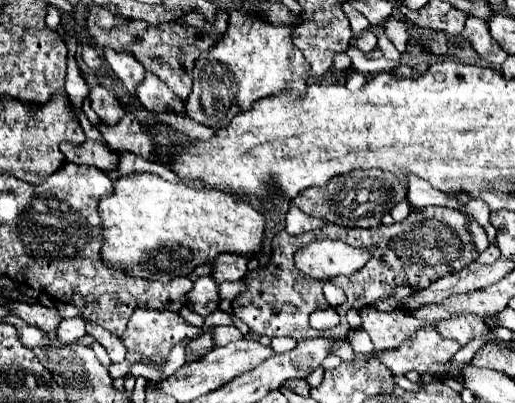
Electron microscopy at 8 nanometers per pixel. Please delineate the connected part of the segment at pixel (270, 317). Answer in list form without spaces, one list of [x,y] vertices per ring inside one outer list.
[[[286,231],[276,233],[274,239],[272,239],[272,259],[268,261],[268,265],[272,265],[272,271],[268,271],[266,267],[260,267],[260,269],[256,269],[256,275],[248,273],[244,277],[244,283],[248,285],[248,291],[244,291],[242,295],[238,295],[232,301],[232,313],[236,317],[240,317],[250,327],[250,333],[254,333],[258,337],[268,335],[270,339],[274,339],[274,337],[292,337],[294,341],[302,341],[302,339],[316,337],[316,335],[320,335],[320,337],[336,335],[338,337],[338,335],[344,335],[348,331],[344,321],[342,321],[342,333],[340,333],[340,325],[336,329],[318,333],[308,323],[308,317],[310,317],[312,311],[328,307],[328,303],[324,299],[324,293],[322,293],[324,281],[304,275],[294,265],[296,249],[300,247],[302,241],[312,239],[312,237],[320,237],[320,233],[306,235],[306,237],[292,237]]]

